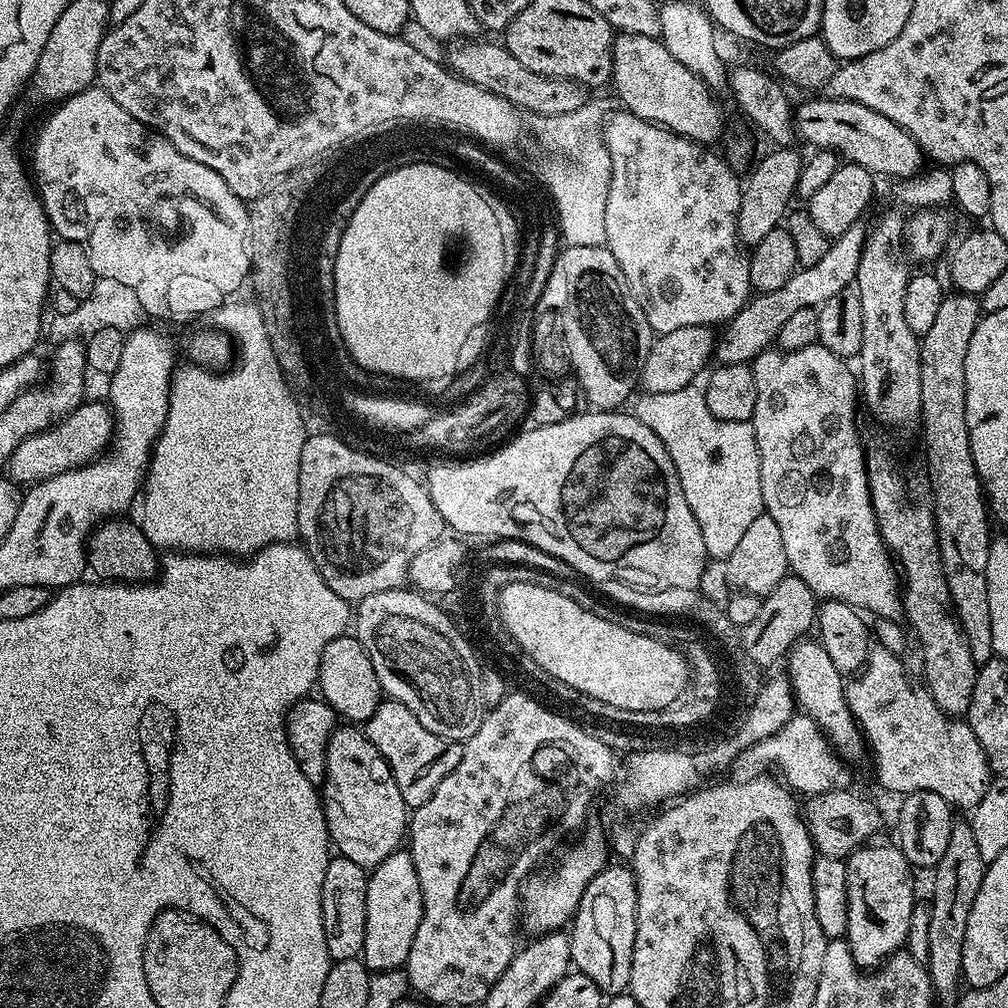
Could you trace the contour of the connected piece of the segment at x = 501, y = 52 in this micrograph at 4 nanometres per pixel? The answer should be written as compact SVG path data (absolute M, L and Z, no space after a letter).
M465 38L453 43L449 52L447 49L447 67L460 79L485 88L487 92L498 94L503 100L509 100L518 110L533 112L536 118L551 118L558 114L576 114L581 111L580 107L587 102L589 96L584 85L557 76L534 74L534 70L526 70L526 66L522 66L522 62L518 62L518 58L514 58L514 54L510 54L503 43L491 44L484 39L488 38Z

